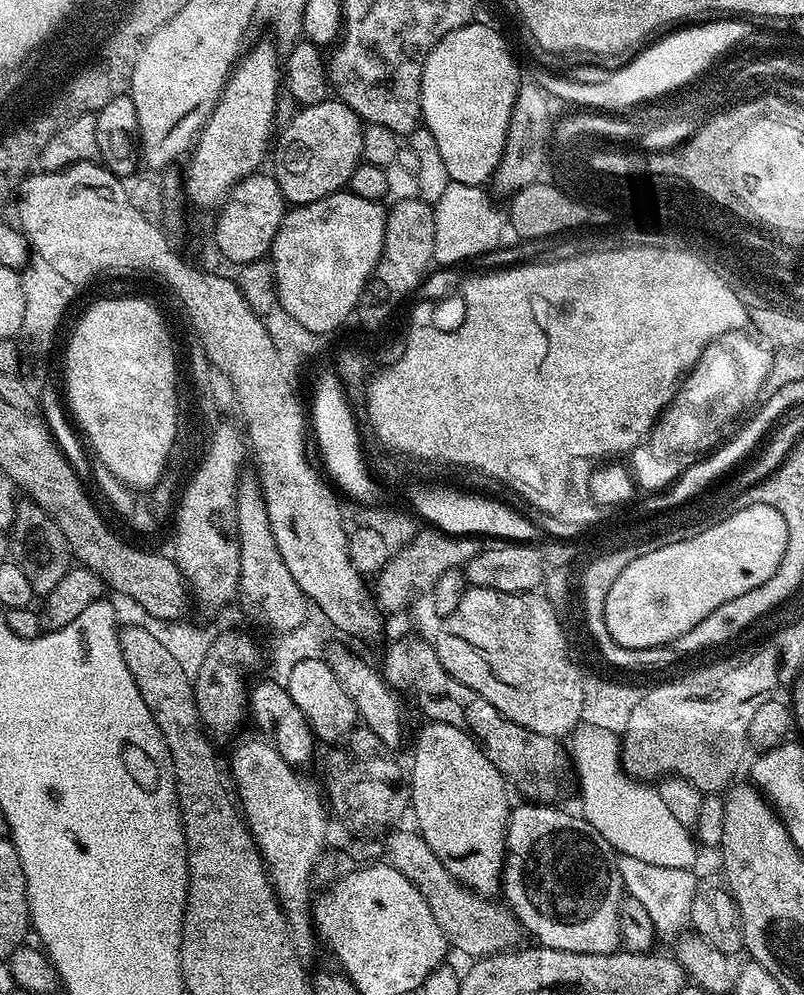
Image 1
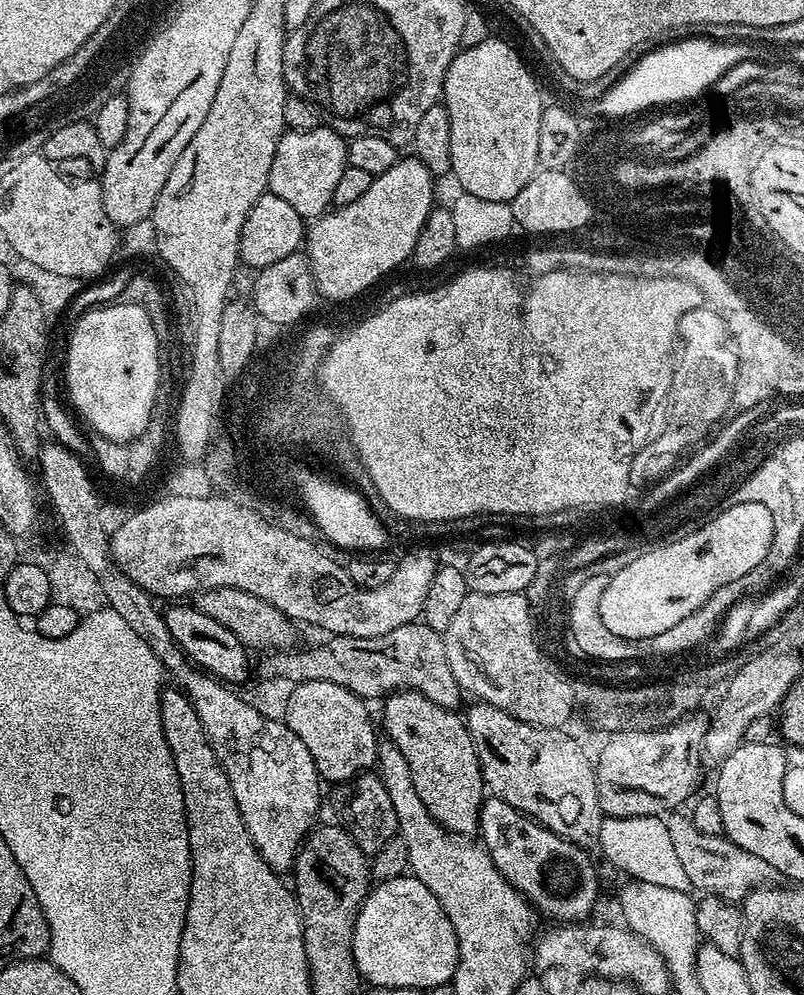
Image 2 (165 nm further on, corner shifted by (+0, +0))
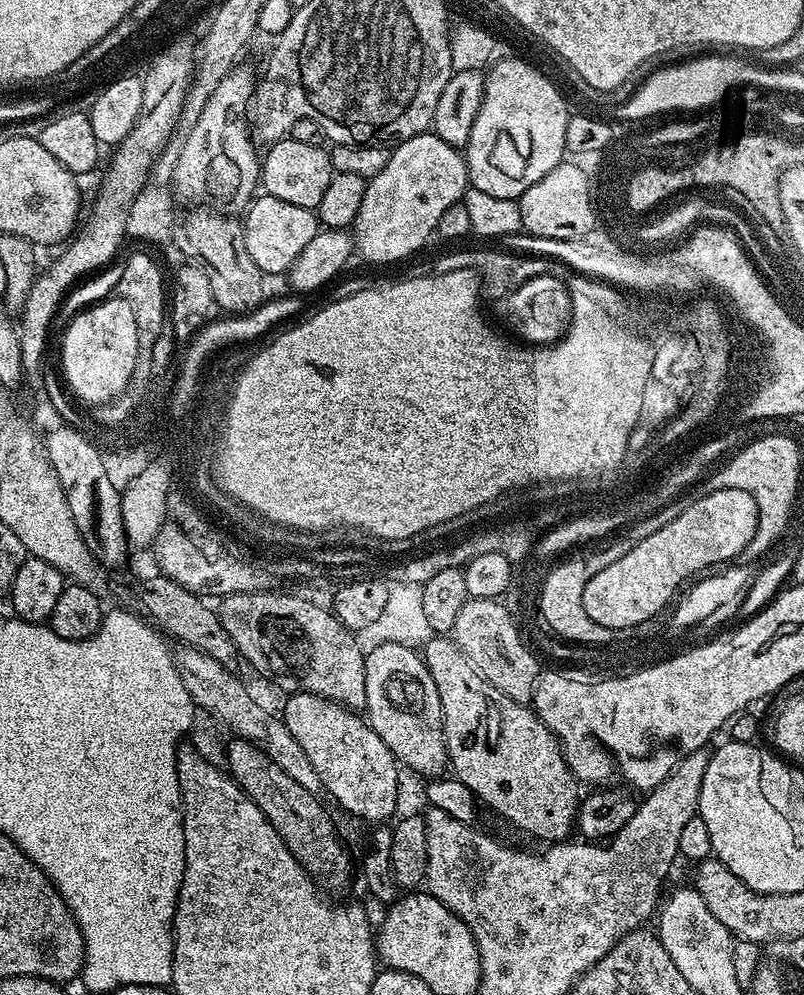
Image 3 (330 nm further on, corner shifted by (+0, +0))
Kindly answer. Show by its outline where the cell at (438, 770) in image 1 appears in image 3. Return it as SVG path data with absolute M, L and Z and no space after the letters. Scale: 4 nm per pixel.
M388 642L367 649L364 665L366 723L372 727L374 734L378 734L378 738L382 738L382 742L386 742L405 769L408 767L423 778L439 777L443 773L440 771L449 767L448 751L444 745L442 702L423 655L417 649Z

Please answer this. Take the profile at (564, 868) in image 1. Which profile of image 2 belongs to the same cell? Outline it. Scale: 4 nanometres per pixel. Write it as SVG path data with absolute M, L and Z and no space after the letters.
M489 795L480 805L479 839L485 848L492 854L494 866L506 878L506 882L519 892L524 893L529 904L541 917L549 916L552 922L584 922L592 912L596 899L600 896L600 876L592 865L592 860L585 849L580 848L574 842L554 834L550 829L543 828L541 824L514 810L510 802L502 802L502 798Z

